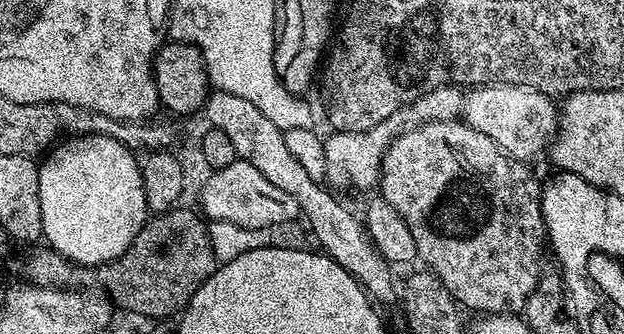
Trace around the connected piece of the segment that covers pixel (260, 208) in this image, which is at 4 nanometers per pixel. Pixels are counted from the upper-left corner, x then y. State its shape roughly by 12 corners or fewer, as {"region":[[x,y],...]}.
{"region":[[232,160],[198,195],[205,219],[268,230],[301,213],[249,162]]}

